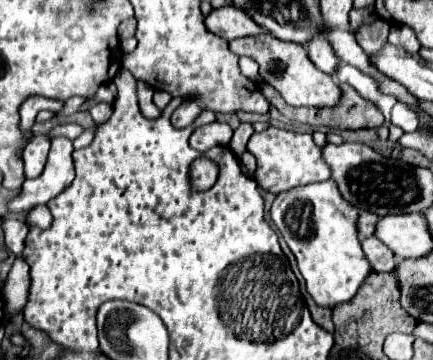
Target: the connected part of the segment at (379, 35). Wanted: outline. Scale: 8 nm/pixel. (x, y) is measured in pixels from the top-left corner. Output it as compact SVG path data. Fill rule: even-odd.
M377 18L371 26L361 26L355 34L359 46L365 50L367 56L375 56L383 50L389 36L389 22Z

